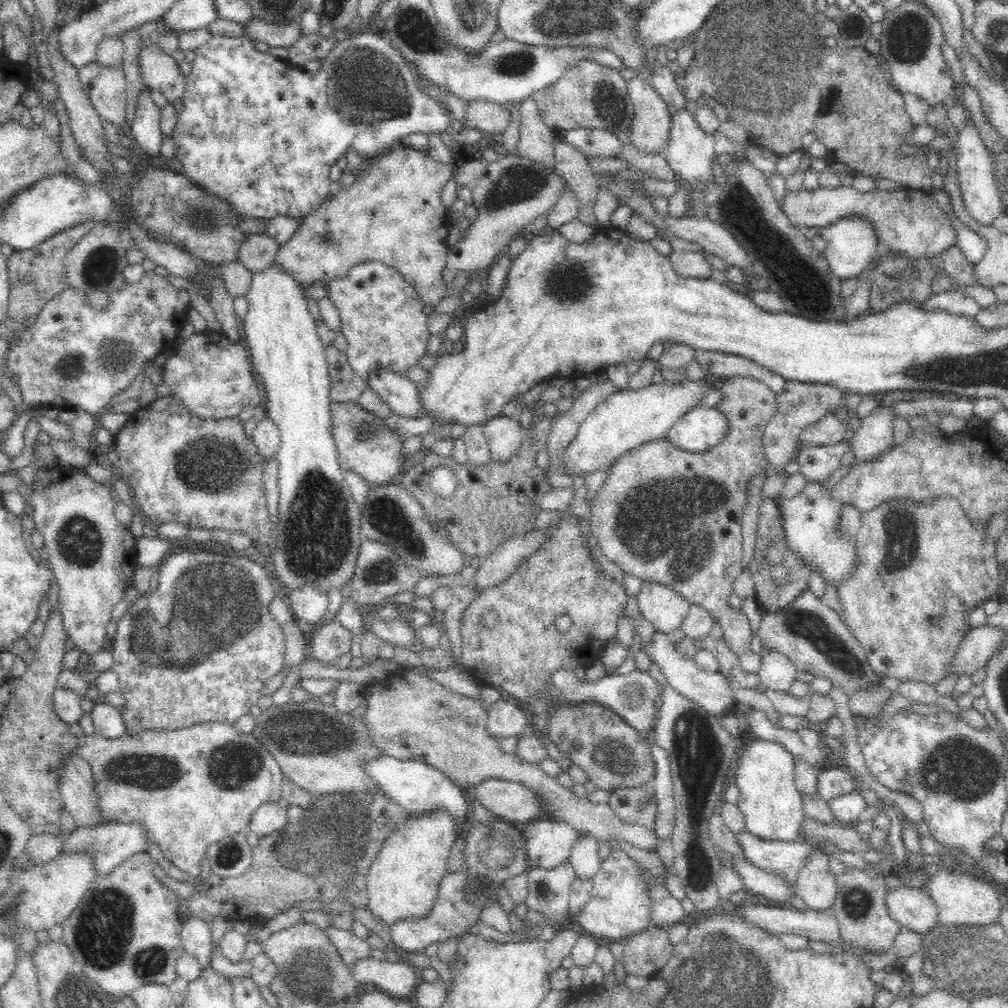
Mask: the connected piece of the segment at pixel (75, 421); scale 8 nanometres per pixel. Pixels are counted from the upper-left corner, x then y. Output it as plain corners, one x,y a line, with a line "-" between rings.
72,409
57,411
55,419
64,422
64,424
70,424
74,430
74,442
67,444
72,444
82,450
88,451
90,449
98,426
97,417
84,410

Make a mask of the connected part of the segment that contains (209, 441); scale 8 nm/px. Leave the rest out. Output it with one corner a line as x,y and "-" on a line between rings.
171,394
142,406
136,413
113,438
114,452
118,456
116,474
128,487
132,502
138,506
149,527
178,523
189,529
224,530
230,535
242,532
251,539
259,554
262,550
268,554
272,524
262,482
264,461
246,436
244,422
238,417
221,420
199,418

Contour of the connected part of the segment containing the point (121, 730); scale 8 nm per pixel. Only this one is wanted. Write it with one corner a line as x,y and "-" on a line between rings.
96,701
90,713
95,733
107,739
120,738
126,734
124,717
118,707
110,706
106,701

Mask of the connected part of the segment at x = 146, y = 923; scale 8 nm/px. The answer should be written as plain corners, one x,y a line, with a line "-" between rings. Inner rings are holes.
138,851
116,867
107,876
97,878
84,892
78,908
62,923
63,942
73,957
82,965
83,971
91,978
102,992
118,998
131,995
133,990
148,984
170,986
177,981
175,964
183,952
181,940
182,926
179,920
179,900
172,888
164,884
162,877
154,872
154,862
150,854
-
102,930
112,930
104,934

